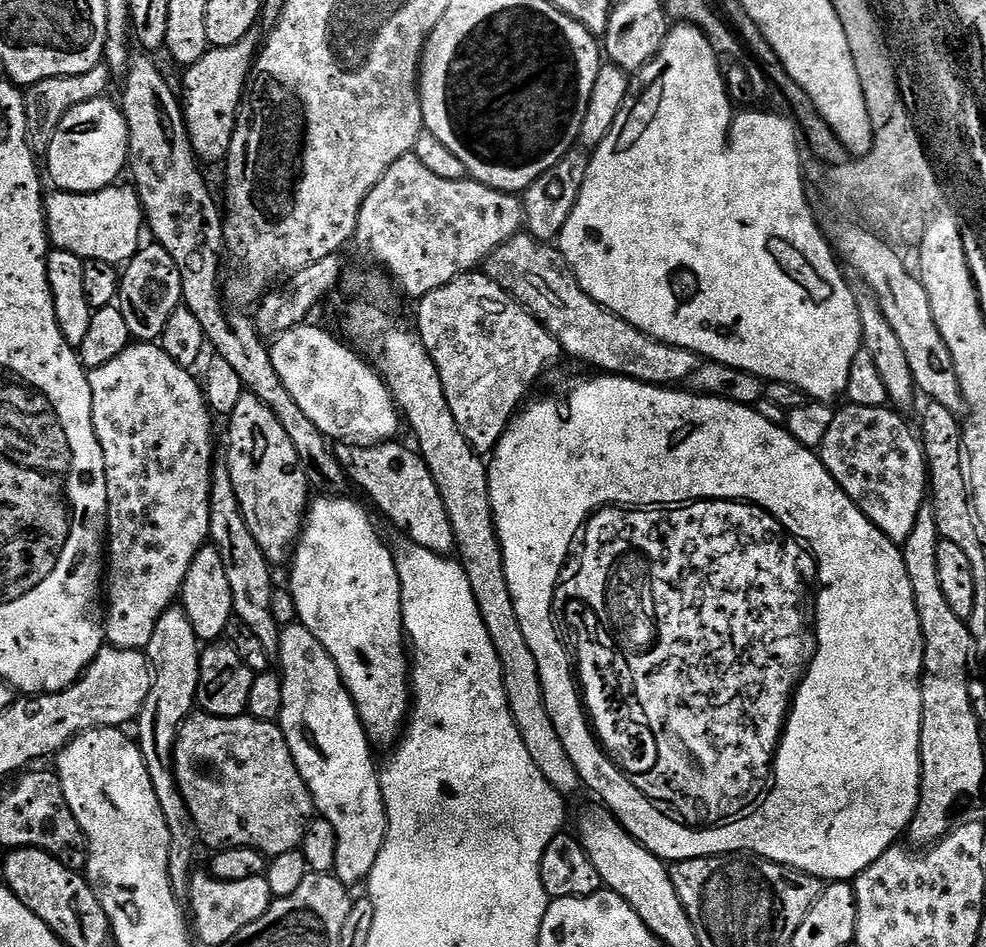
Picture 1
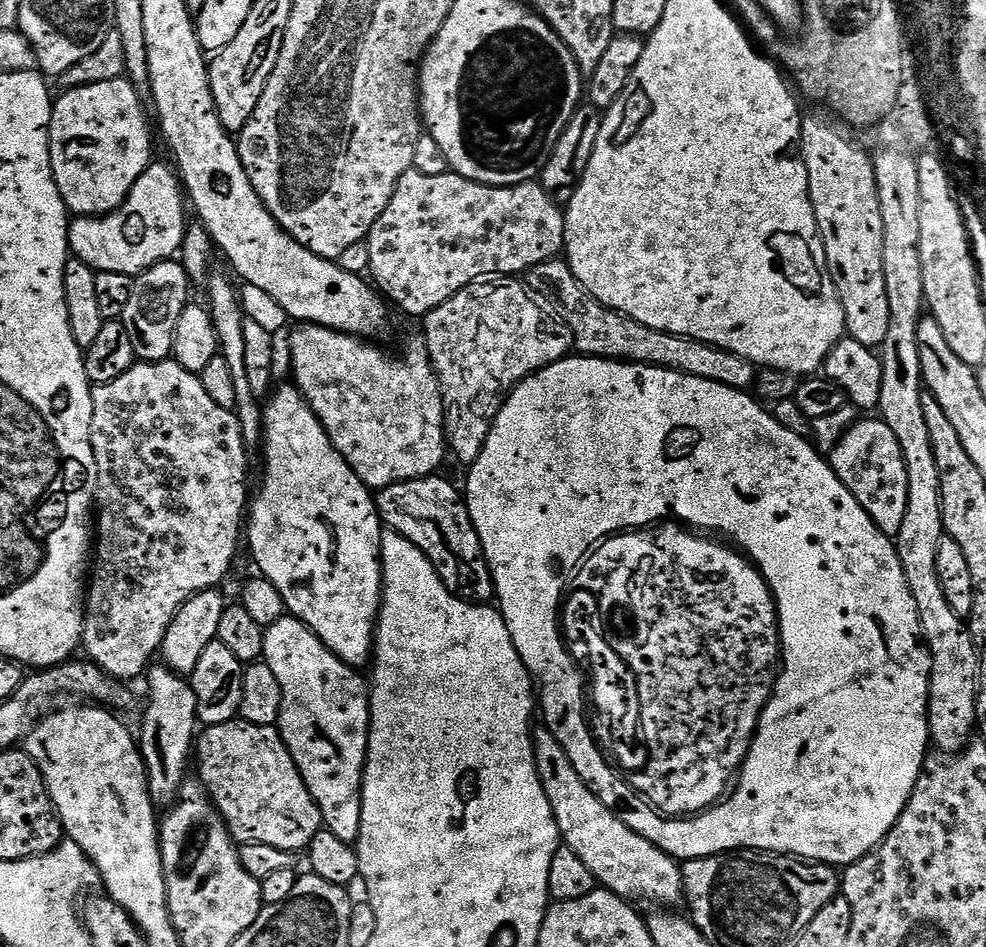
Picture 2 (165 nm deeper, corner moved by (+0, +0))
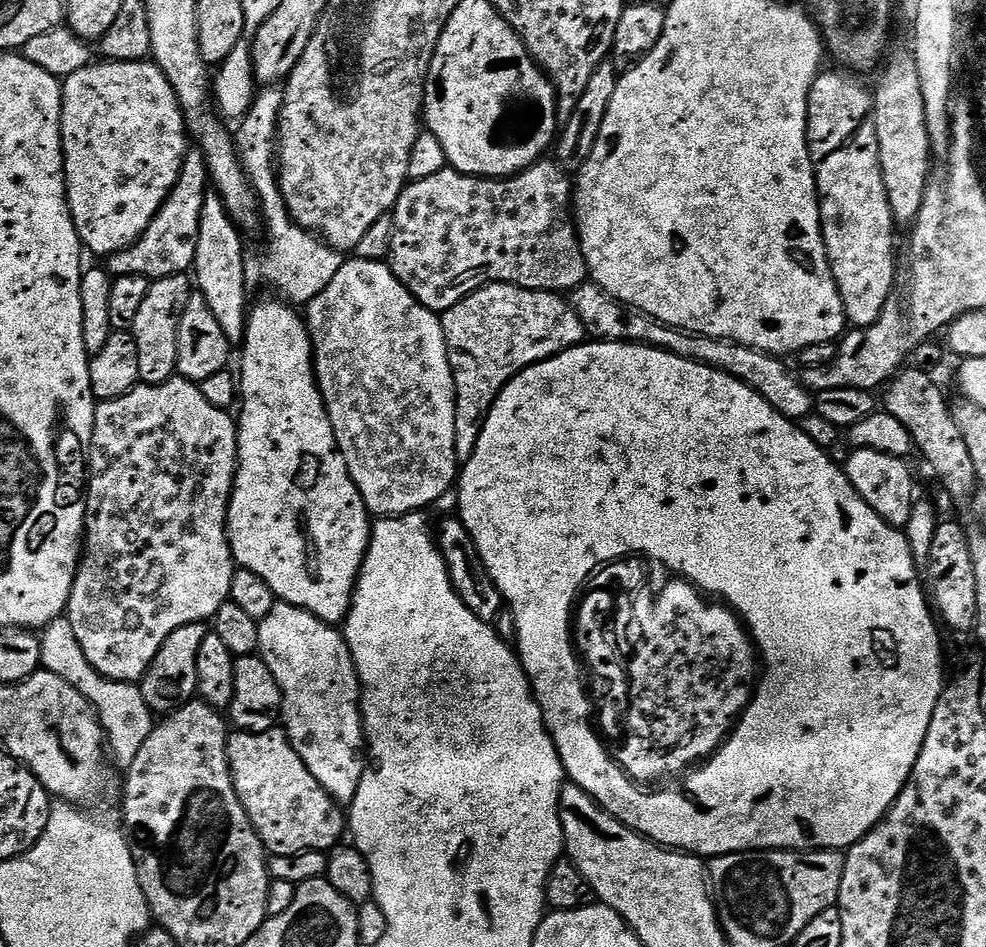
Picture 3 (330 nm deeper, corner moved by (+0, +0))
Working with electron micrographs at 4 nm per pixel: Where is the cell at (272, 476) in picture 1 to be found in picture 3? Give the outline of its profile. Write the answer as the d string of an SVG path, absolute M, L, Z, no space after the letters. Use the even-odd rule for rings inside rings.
M215 194L205 195L202 202L202 218L198 226L198 246L196 247L196 263L194 265L194 284L199 295L206 298L206 306L218 318L218 326L222 326L222 334L234 346L244 343L244 329L248 327L249 285L246 283L246 251L241 229L237 228L228 215L222 198Z

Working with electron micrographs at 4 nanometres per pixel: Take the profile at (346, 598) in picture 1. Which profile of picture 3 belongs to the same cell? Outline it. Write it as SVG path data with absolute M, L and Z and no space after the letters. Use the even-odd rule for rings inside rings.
M277 298L277 300L268 300L265 304L260 304L251 309L248 313L248 327L244 329L244 343L242 345L242 351L244 351L244 357L240 360L240 372L238 371L238 409L240 408L240 416L238 412L238 431L236 437L238 438L238 458L236 459L236 481L232 487L232 497L228 503L228 541L230 542L230 550L232 551L232 559L239 567L246 570L254 570L254 574L258 574L258 578L262 578L266 582L266 586L270 586L270 590L274 590L274 594L283 603L293 604L299 608L305 608L310 614L314 614L320 620L324 620L327 624L333 626L343 625L344 621L348 618L348 612L352 609L352 596L356 593L356 579L360 576L360 567L362 562L366 558L368 553L368 543L372 537L372 525L373 521L370 519L370 513L368 508L362 502L362 494L358 494L358 486L354 486L354 482L350 478L350 470L346 466L346 462L342 458L340 448L336 445L336 439L334 438L334 426L330 426L330 418L328 417L328 411L324 405L324 399L320 393L320 388L316 385L316 365L312 359L312 338L308 334L308 325L305 317L300 316L293 305L285 302L283 299Z

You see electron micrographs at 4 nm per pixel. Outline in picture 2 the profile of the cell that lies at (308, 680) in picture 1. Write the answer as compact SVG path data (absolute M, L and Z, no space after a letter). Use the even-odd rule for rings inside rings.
M285 614L274 626L264 629L263 663L274 670L278 686L282 686L282 710L278 721L280 737L290 750L306 782L306 790L314 798L320 811L323 827L338 834L342 842L355 845L360 839L362 826L362 790L364 784L364 766L368 763L368 727L372 717L370 684L359 671L351 668L342 658L326 647L323 642L301 620L291 614Z

